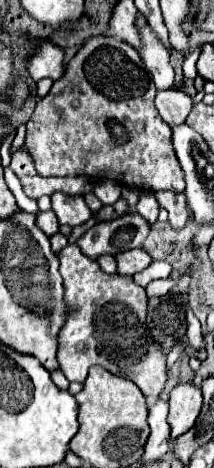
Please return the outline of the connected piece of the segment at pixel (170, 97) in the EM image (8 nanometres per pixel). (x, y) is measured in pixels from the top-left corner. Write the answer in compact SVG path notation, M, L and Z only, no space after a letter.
M159 90L155 106L169 126L179 126L189 116L193 102L185 90Z

